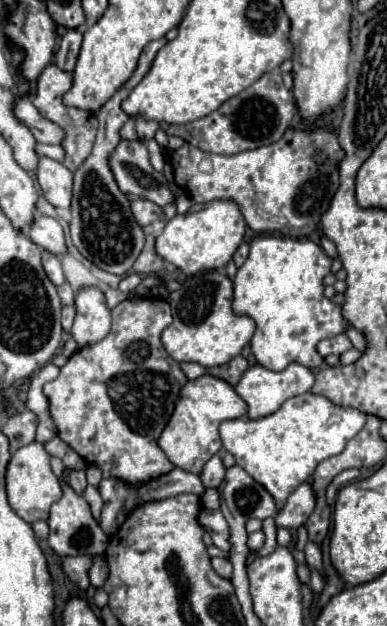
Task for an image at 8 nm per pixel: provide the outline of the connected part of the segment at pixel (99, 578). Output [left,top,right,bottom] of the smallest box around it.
[89,557,109,589]

